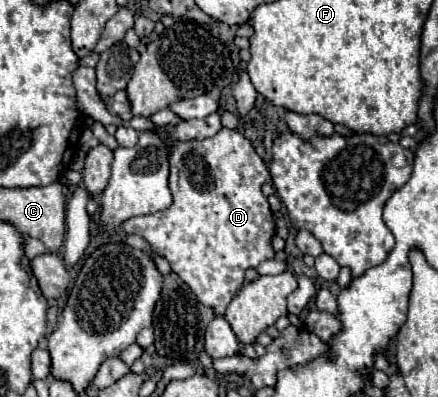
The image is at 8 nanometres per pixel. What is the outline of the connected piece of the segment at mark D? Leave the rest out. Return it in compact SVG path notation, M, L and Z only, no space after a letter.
M222 129L210 139L178 143L170 155L170 191L174 195L174 203L156 215L132 217L124 221L122 227L126 233L144 237L160 257L168 259L172 271L190 285L198 301L210 305L216 315L224 315L226 305L244 283L244 271L274 257L274 249L270 245L276 231L274 215L268 199L260 191L268 177L270 173L252 143L238 131Z

